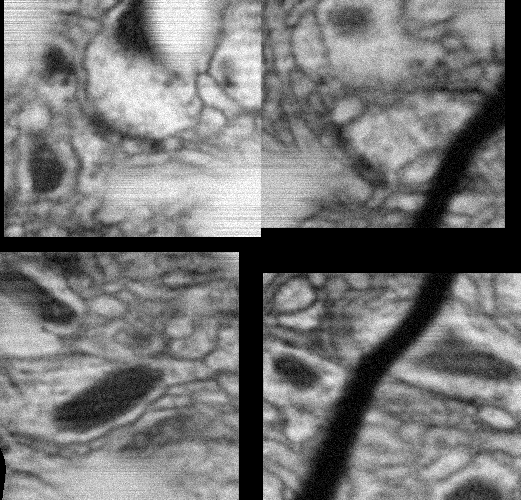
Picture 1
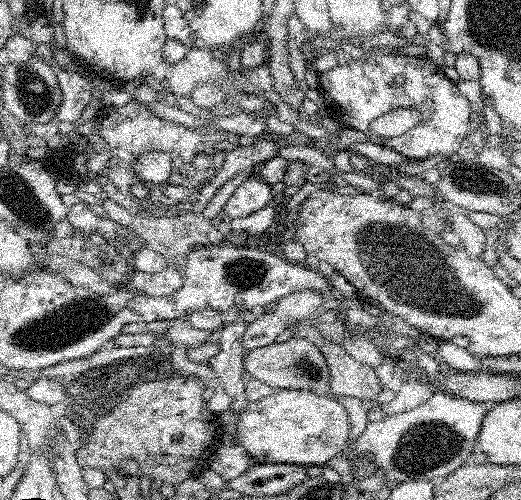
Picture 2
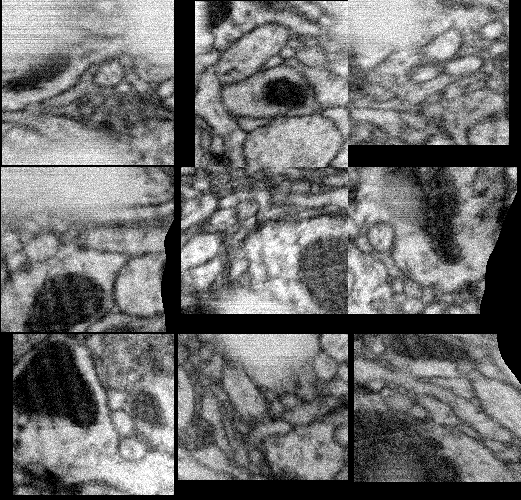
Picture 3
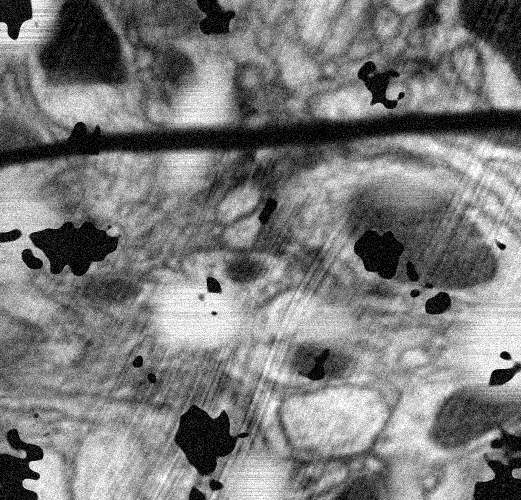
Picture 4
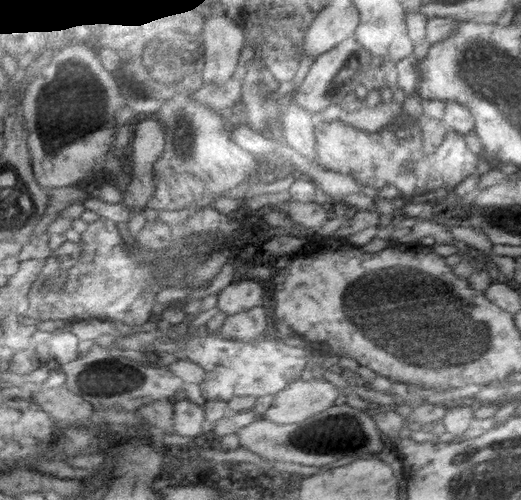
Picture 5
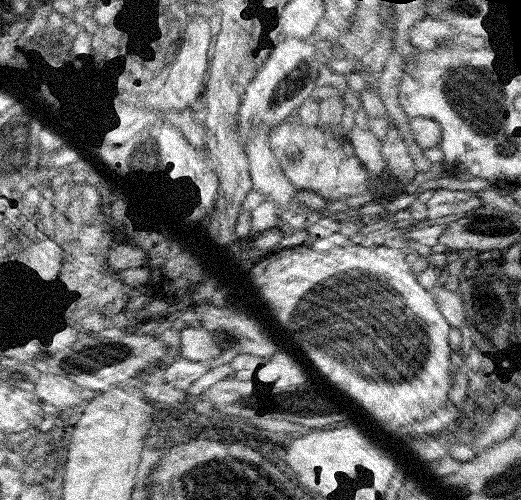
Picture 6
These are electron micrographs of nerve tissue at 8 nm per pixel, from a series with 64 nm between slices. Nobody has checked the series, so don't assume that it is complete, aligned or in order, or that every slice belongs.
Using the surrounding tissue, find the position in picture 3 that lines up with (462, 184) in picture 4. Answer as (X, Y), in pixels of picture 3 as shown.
(412, 401)

